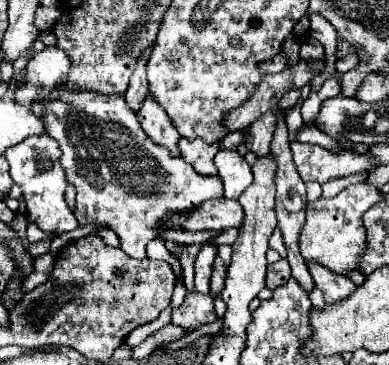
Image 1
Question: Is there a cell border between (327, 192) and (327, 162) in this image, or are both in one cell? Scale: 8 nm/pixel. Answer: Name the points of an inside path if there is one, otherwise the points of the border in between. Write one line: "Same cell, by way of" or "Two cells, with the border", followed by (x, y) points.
Two cells, with the border (322, 185), (332, 180), (341, 177), (346, 177), (359, 172), (369, 172)

